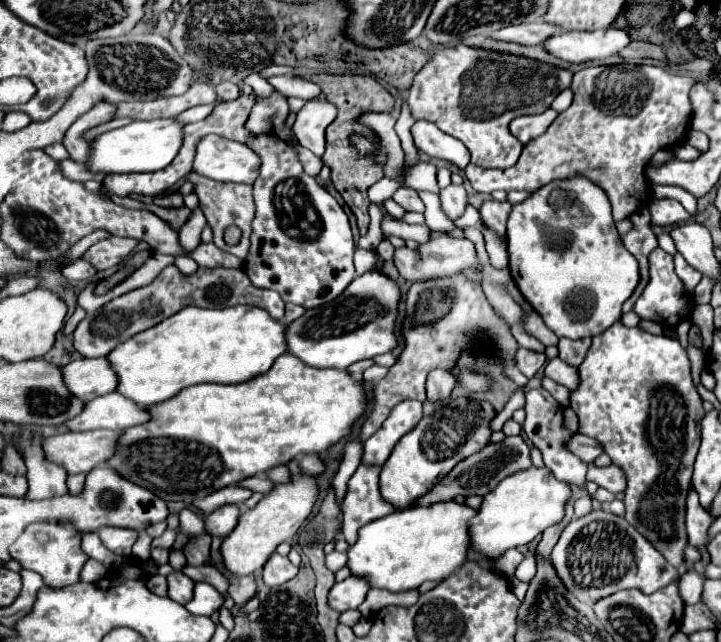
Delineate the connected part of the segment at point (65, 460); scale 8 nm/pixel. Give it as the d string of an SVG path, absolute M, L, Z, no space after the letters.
M96 429L96 431L68 431L54 435L42 441L46 457L62 465L68 473L88 473L96 465L102 465L110 459L112 451L122 433Z

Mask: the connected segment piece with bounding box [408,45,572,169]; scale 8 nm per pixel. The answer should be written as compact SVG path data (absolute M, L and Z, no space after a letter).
M468 45L436 51L408 89L408 103L416 119L438 125L440 131L466 143L472 163L488 169L512 167L523 145L508 131L512 119L530 113L544 113L558 93L570 87L572 71L490 49Z

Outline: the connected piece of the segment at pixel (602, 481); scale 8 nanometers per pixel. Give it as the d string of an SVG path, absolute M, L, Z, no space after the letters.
M588 465L588 481L594 481L598 487L604 487L612 493L620 493L626 487L626 475L620 467L610 465L610 467L602 467L598 469L596 465Z

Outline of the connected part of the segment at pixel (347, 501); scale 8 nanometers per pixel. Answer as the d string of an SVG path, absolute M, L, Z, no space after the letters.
M360 465L348 481L348 493L342 501L342 535L348 545L356 541L360 527L396 511L396 507L380 495L378 475L378 465Z

